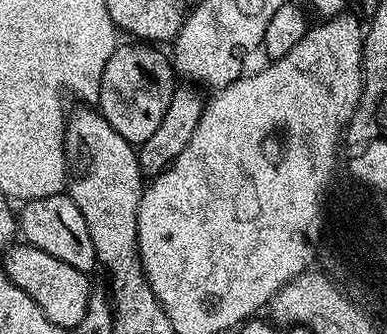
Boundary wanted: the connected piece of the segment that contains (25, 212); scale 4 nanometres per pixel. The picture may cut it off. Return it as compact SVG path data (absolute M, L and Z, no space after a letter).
M66 192L22 202L17 213L17 229L26 244L46 251L53 255L53 259L61 259L61 263L69 263L69 267L77 267L77 271L90 274L91 268L96 268L97 258L93 251L93 239L89 236L89 227L77 203L73 203Z

